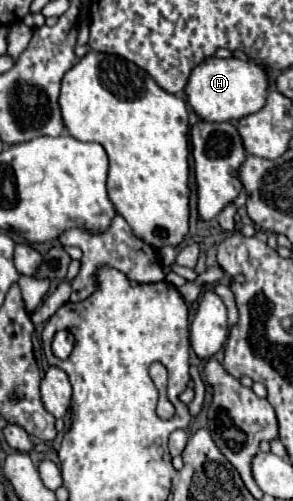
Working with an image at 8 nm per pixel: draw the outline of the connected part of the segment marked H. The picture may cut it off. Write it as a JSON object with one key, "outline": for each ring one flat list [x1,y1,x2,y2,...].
{"outline":[[209,57,197,69,193,69,189,77,189,85,185,87,187,101,195,109,195,113,205,121,237,121,245,115,257,113,269,95,269,75,263,65,253,59,217,59]]}

